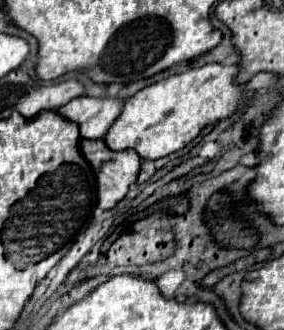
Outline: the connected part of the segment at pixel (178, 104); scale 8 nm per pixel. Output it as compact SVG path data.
M206 64L146 86L124 102L120 118L104 136L106 146L114 152L134 150L142 160L158 160L184 148L206 124L228 118L236 110L242 96L242 86L234 84L236 70L238 66Z

